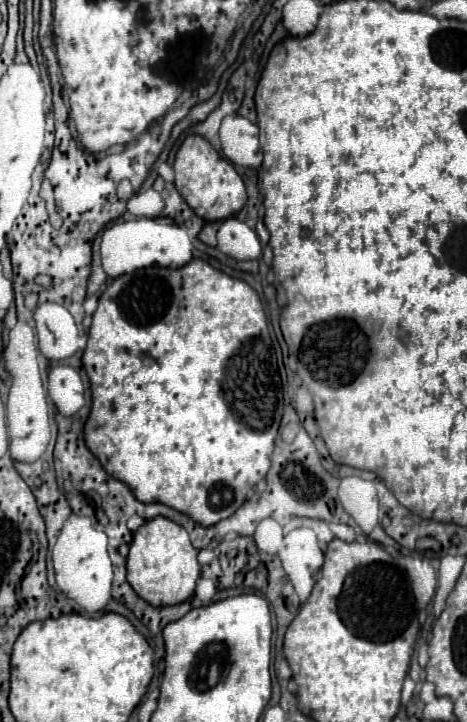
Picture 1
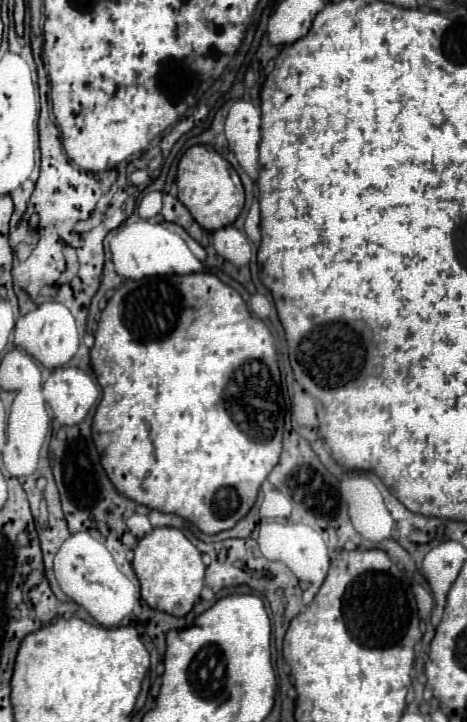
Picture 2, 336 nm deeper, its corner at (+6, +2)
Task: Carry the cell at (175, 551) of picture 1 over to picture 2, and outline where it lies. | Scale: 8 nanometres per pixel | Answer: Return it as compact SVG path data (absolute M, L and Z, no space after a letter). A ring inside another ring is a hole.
M154 528L150 534L138 540L132 566L140 580L142 600L150 608L172 616L186 616L200 600L206 566L200 550L178 528Z

